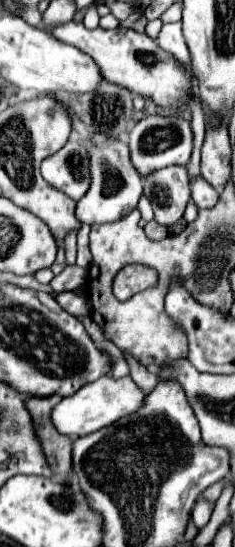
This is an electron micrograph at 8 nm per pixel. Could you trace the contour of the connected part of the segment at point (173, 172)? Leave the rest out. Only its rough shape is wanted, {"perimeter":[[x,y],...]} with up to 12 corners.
{"perimeter":[[184,166],[144,178],[154,218],[176,224],[190,200]]}

